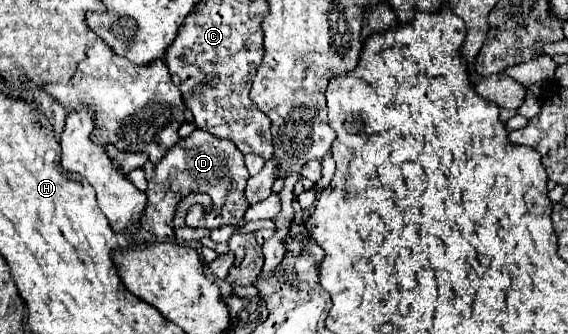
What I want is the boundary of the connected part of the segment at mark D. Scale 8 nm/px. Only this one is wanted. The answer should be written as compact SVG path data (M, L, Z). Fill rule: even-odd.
M196 130L188 138L180 140L176 144L176 148L172 148L166 154L166 158L162 158L162 162L158 162L158 166L148 162L144 166L144 170L146 170L150 188L146 190L148 202L146 202L144 214L140 218L140 224L142 224L144 230L152 232L160 240L172 240L172 222L174 222L176 206L190 192L206 192L206 194L210 194L212 202L214 202L214 212L222 210L222 204L226 202L228 194L238 196L238 198L234 198L234 204L230 206L234 210L224 210L224 214L220 214L222 216L220 224L236 226L242 220L242 216L246 214L248 206L250 206L246 196L244 196L246 180L250 178L250 174L248 174L248 170L244 166L244 156L228 140L220 140L220 138L216 138L216 136L208 134L208 132ZM220 180L234 180L234 190L228 190L224 184L216 184Z

